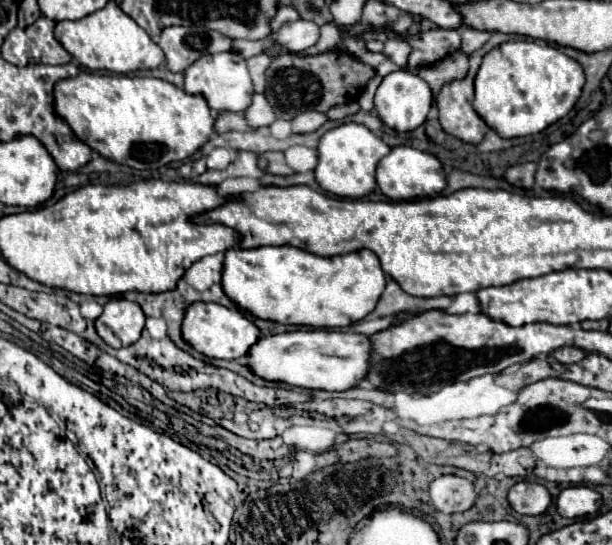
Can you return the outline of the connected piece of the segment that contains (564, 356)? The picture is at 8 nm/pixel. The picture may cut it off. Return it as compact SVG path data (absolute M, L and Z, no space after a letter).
M557 348L555 352L553 352L553 356L561 362L561 364L573 364L573 362L579 362L579 360L583 360L585 358L585 350L581 350L581 348Z

